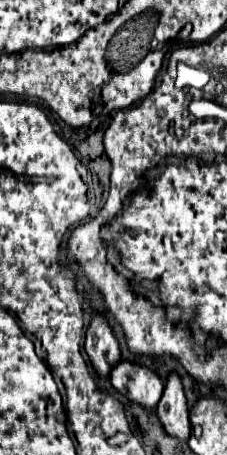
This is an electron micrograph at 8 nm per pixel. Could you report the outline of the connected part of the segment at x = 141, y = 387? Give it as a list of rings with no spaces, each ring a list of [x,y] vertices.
[[[120,361],[110,373],[112,387],[130,403],[136,403],[148,411],[154,411],[162,397],[162,381],[160,377],[146,369],[132,365],[128,361]]]

